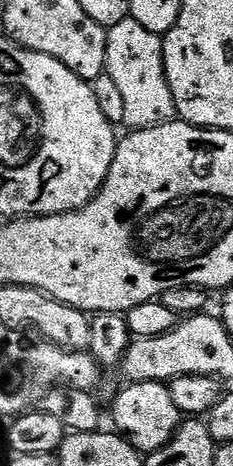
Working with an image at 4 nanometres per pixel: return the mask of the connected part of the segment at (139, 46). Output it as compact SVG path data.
M133 17L123 19L123 23L115 23L115 27L107 30L105 38L105 72L111 75L111 79L115 79L115 84L119 86L123 95L125 125L130 130L150 129L174 120L177 117L177 108L165 74L162 38L147 31L147 27L143 27L143 23L139 23Z

